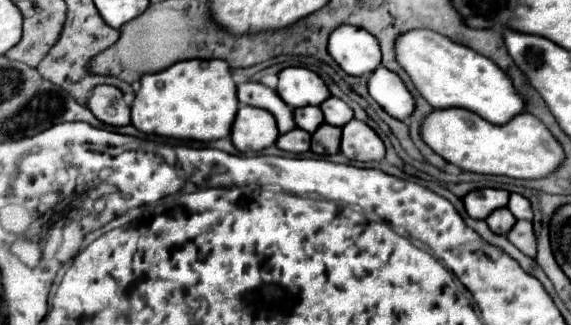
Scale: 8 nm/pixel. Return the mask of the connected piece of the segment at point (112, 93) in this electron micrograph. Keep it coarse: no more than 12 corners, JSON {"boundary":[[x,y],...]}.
{"boundary":[[95,86],[87,108],[109,126],[131,122],[115,86]]}

